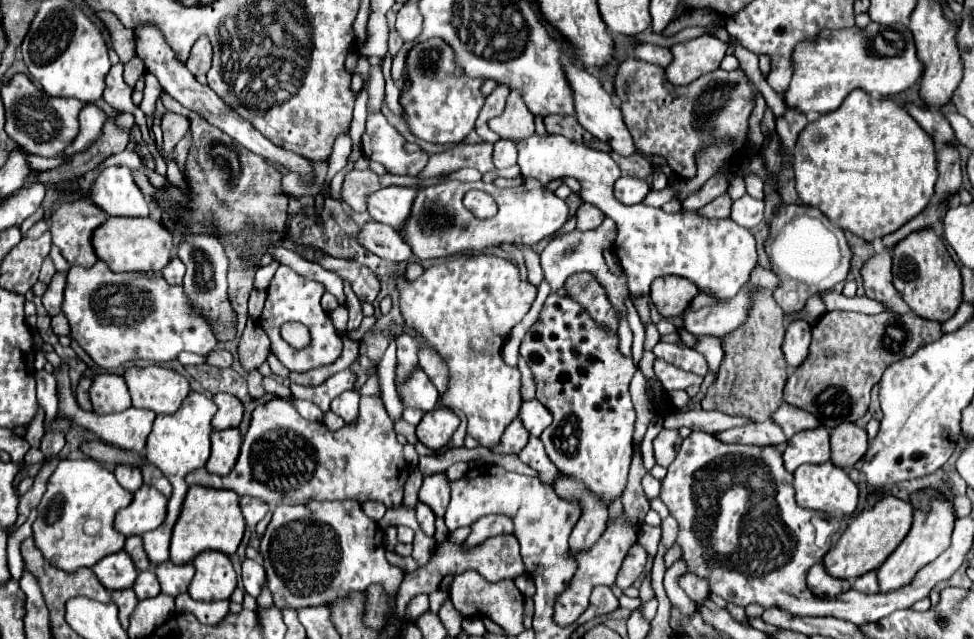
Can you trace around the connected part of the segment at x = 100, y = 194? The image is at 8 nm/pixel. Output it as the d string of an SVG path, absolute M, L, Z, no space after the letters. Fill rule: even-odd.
M108 167L92 187L92 201L108 215L148 217L150 207L128 167Z

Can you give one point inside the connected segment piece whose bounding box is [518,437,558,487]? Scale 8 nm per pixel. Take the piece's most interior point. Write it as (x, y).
(534, 455)

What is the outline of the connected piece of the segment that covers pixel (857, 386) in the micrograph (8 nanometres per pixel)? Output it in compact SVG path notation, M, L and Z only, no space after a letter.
M890 309L878 315L830 311L814 325L810 355L788 377L784 401L818 415L826 429L834 429L844 421L858 421L866 415L870 391L884 369L940 337L942 325L938 321L926 321L916 315L900 315Z

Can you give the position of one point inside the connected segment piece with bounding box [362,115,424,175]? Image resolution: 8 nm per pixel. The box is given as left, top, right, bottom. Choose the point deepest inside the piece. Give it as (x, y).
(382, 143)

